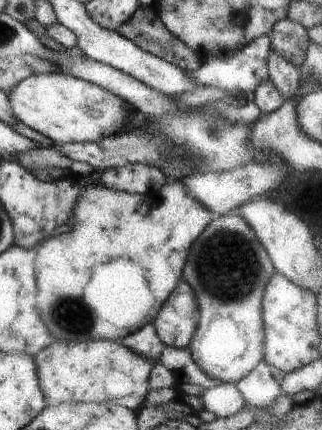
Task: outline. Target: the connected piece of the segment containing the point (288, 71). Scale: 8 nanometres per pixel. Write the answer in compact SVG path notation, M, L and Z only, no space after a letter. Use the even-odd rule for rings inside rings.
M270 48L268 70L270 71L269 79L272 80L285 101L292 96L295 97L296 101L300 98L297 94L300 84L299 67L284 60L284 56L280 56L280 52L276 52L274 48Z

